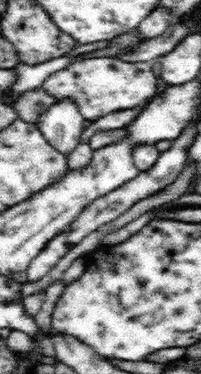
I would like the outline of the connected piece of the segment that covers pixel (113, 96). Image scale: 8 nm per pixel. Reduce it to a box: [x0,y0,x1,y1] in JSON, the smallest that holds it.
[40,57,157,122]

